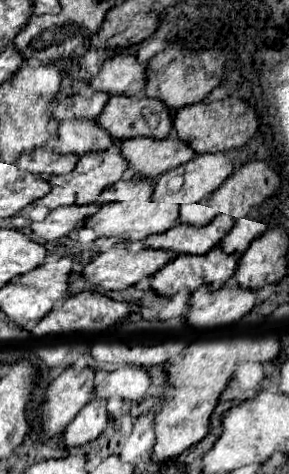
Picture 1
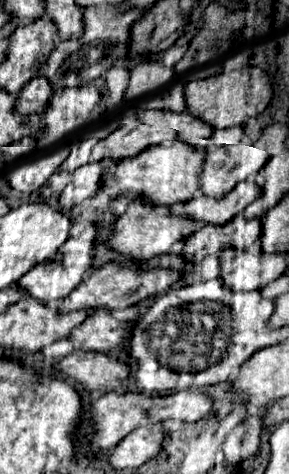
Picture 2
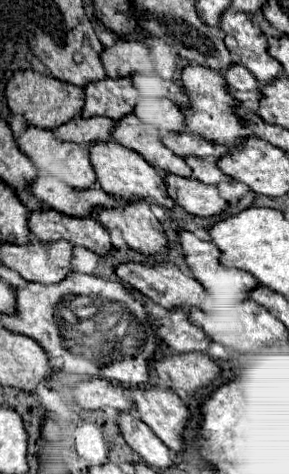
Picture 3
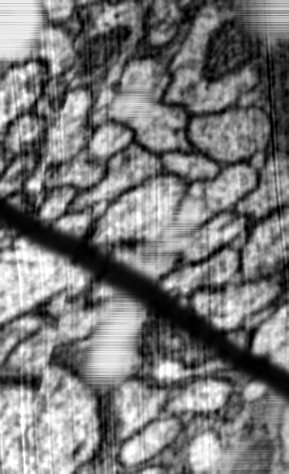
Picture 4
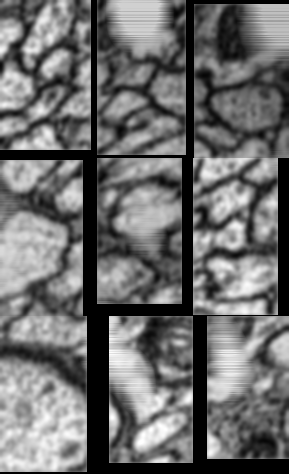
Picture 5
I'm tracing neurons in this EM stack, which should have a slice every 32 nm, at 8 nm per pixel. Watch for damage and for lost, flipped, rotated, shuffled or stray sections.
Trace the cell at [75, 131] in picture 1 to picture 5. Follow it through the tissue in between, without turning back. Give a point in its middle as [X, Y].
[125, 103]

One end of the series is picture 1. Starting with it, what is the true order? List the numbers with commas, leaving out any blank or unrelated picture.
1, 2, 3, 4, 5

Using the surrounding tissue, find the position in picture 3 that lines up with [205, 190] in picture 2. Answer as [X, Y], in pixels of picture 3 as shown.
[93, 186]

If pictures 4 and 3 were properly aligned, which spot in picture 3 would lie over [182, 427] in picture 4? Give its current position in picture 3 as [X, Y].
[107, 417]

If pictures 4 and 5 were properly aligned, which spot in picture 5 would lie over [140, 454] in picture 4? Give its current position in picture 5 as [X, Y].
[146, 446]

